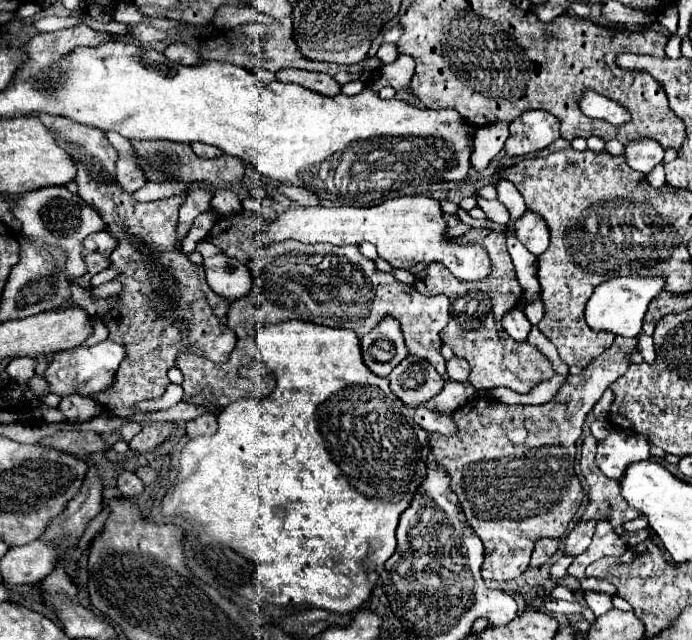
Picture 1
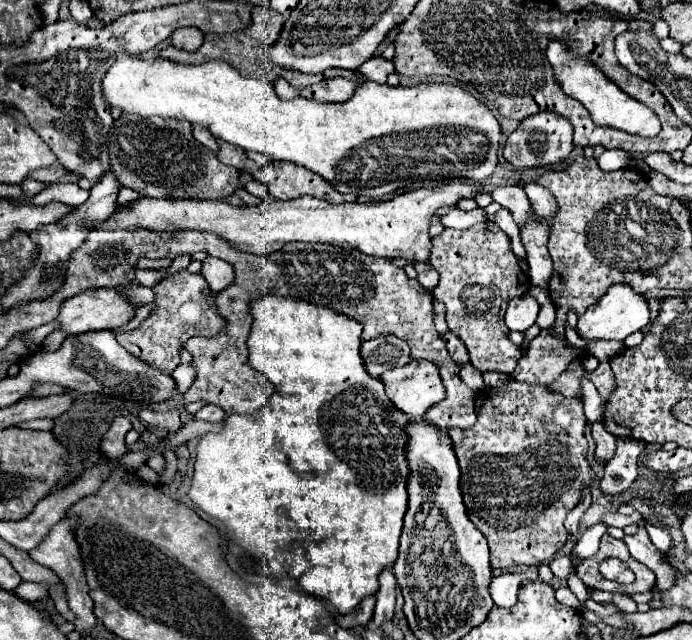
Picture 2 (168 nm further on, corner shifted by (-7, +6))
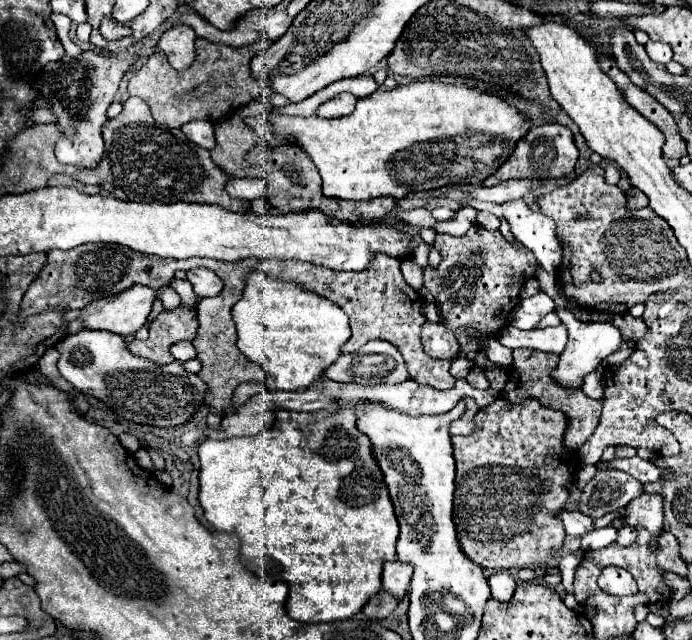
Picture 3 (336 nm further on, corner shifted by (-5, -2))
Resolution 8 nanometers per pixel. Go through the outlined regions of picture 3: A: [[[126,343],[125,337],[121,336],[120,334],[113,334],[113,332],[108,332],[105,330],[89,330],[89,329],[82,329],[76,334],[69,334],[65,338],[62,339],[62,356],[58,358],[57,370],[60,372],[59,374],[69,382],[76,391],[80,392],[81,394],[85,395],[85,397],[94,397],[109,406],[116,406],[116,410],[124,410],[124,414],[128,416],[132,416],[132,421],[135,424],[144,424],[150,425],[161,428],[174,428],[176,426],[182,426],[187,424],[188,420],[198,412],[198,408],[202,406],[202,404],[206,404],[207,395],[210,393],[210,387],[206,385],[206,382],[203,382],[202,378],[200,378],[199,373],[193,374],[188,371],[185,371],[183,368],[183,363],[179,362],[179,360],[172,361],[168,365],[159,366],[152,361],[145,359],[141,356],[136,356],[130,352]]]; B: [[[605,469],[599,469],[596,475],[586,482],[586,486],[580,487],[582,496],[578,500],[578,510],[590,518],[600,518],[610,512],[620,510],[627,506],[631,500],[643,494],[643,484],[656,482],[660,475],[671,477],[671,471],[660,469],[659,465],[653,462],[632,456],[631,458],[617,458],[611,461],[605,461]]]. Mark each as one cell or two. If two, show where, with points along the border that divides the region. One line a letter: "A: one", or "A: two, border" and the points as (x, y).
A: one
B: two, border (605, 469), (620, 469), (635, 477), (642, 484)

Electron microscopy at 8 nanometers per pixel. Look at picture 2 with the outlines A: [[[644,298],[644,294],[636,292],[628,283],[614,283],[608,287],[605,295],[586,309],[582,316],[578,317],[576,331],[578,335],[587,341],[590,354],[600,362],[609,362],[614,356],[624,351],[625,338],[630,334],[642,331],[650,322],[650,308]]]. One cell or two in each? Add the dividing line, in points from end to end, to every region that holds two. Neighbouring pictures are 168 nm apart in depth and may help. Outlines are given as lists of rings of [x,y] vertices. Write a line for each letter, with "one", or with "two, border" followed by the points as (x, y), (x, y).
A: two, border (587, 341), (599, 338), (608, 340), (619, 339), (622, 341)

